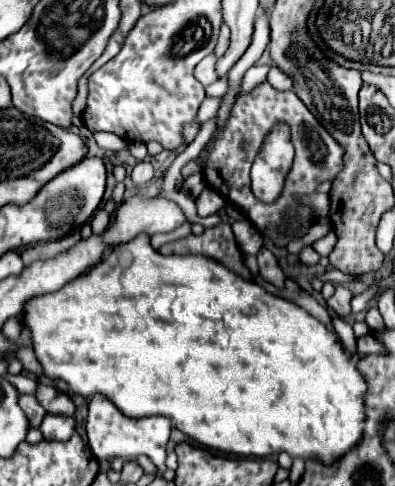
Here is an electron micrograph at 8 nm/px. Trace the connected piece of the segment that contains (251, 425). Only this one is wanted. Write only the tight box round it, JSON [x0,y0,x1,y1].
[23,234,367,464]

